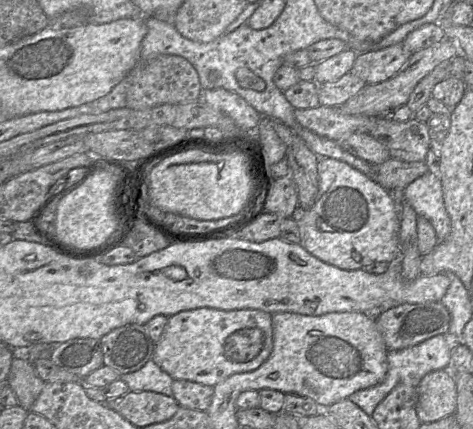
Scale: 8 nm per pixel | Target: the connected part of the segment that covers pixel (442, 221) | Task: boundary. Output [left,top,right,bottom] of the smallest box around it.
[402,172,451,243]

